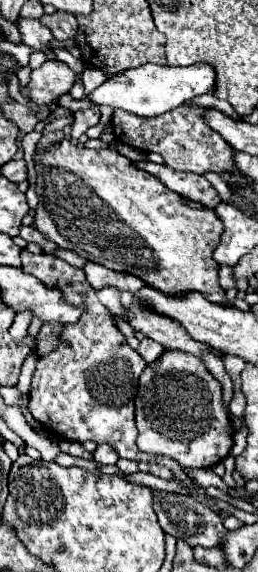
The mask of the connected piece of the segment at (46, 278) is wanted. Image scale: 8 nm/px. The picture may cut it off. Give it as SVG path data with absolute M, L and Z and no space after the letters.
M22 250L22 268L24 272L40 278L46 286L60 288L66 302L86 304L86 316L82 316L78 324L66 324L58 338L58 346L50 354L38 358L30 386L28 410L42 424L42 428L70 442L90 440L96 444L112 444L120 458L134 462L156 460L169 470L181 469L195 478L200 486L214 486L228 493L228 486L210 468L186 470L175 460L144 454L138 450L134 398L138 392L138 376L146 368L146 362L126 344L126 338L114 326L108 308L100 304L96 290L88 284L86 274L60 258L50 254L36 256L28 250Z

